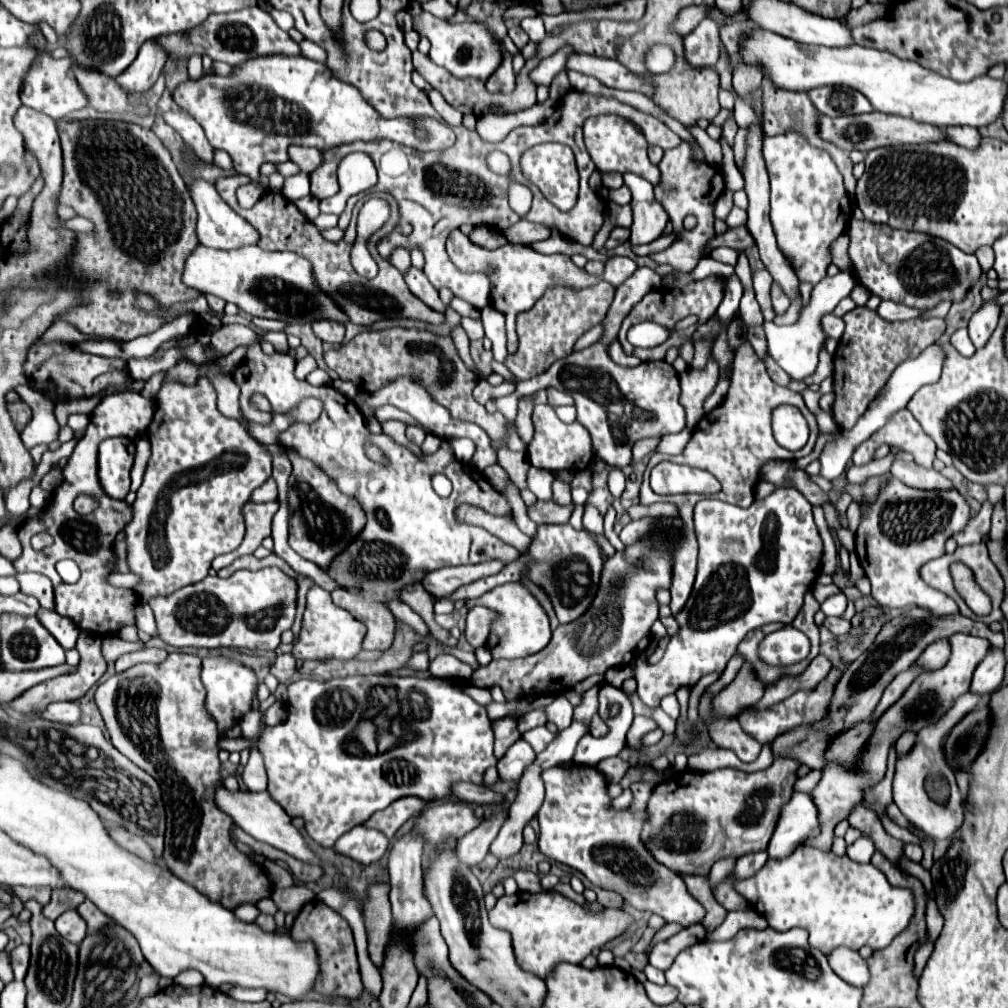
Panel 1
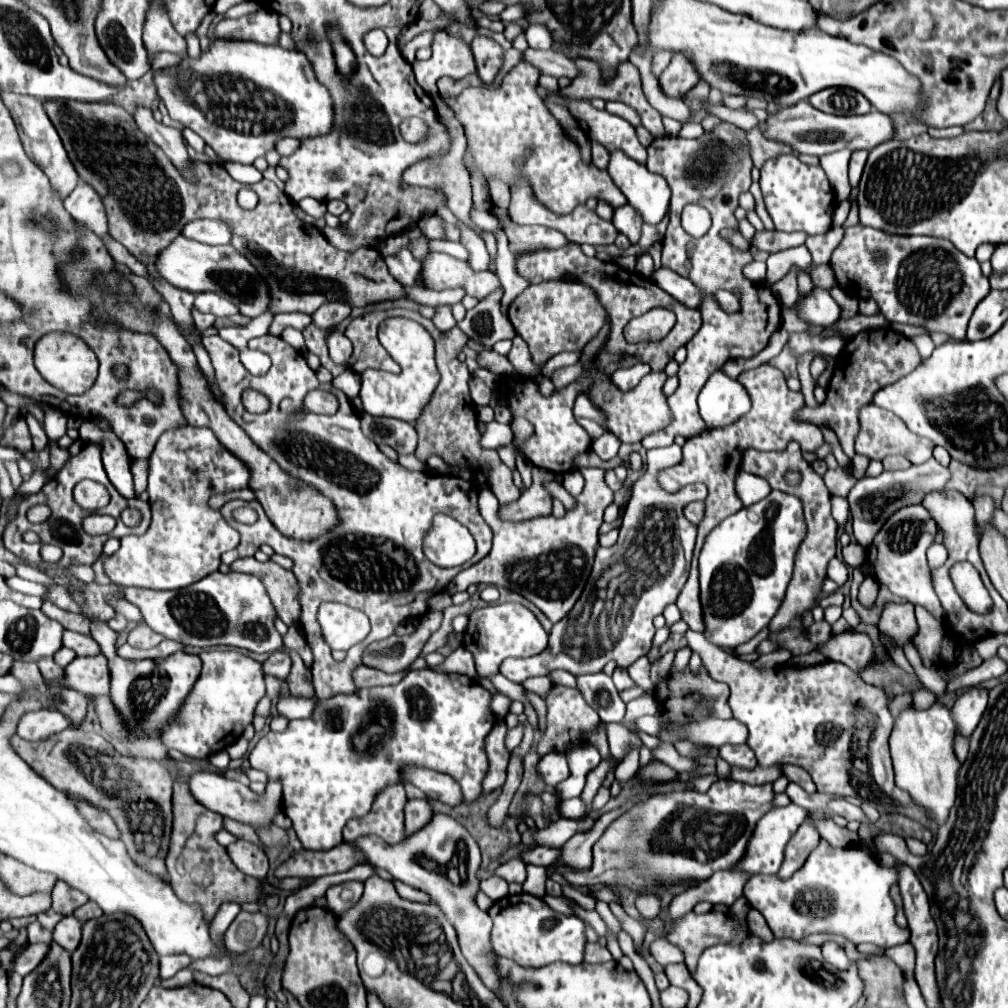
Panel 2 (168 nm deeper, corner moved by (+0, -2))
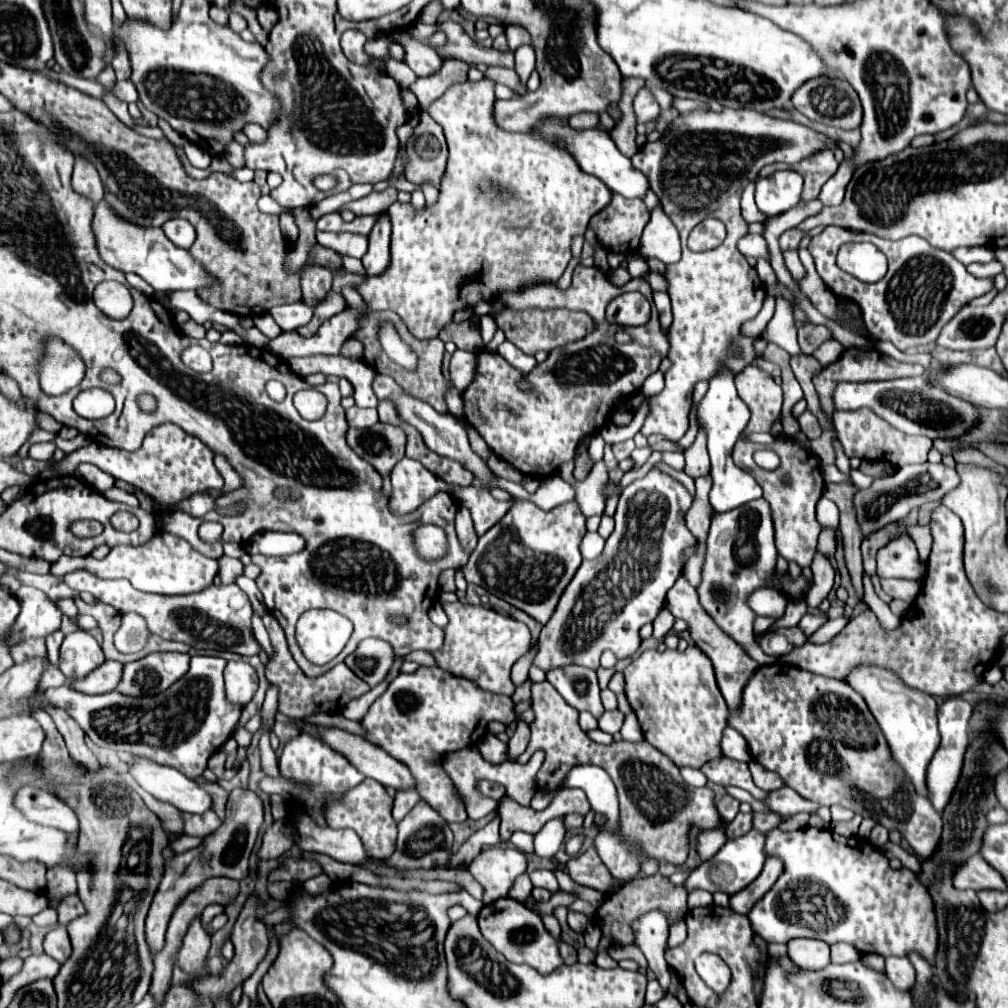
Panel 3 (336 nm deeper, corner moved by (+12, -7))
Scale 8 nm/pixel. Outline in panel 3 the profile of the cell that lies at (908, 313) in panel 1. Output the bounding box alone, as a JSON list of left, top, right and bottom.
[798,323,834,355]

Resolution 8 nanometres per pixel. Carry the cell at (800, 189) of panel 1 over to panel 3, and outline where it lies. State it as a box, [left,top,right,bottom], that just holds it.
[756,169,804,217]

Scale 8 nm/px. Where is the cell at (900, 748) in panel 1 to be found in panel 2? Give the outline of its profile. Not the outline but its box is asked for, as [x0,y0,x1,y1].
[913,688,936,710]

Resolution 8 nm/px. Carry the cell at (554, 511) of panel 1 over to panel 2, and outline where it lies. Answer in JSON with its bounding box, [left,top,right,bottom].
[498,468,554,522]

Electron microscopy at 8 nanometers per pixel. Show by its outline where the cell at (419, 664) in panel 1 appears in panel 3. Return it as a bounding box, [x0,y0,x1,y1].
[262,615,370,717]

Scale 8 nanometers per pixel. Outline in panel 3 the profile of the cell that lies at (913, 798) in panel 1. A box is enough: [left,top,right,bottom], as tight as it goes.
[846,665,940,797]

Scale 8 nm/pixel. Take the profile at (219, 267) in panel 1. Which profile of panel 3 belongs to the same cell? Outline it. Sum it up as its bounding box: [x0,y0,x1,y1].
[92,201,216,291]

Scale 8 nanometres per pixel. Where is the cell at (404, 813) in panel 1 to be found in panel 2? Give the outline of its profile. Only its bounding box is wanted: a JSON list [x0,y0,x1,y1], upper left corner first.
[344,784,408,844]

